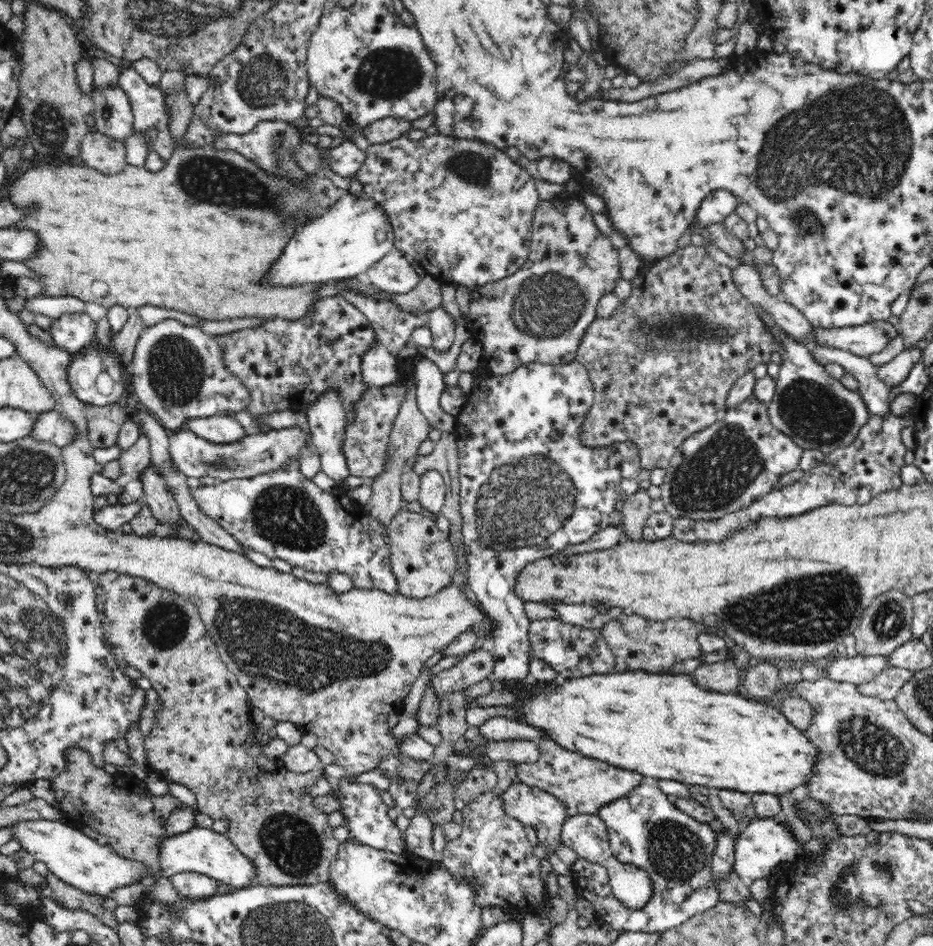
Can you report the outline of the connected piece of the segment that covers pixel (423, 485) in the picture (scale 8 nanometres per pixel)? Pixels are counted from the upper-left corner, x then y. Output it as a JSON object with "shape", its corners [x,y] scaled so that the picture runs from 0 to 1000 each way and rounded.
{"shape":[[[461,497],[450,503],[450,518],[447,530],[450,531],[452,537],[463,541],[468,547],[468,553],[475,556],[477,556],[477,553],[473,550],[473,539],[478,519],[477,508],[472,499]]]}

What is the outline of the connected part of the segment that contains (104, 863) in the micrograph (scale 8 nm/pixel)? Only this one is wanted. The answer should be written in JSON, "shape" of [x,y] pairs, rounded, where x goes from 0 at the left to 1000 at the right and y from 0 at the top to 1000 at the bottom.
{"shape":[[[26,867],[9,874],[13,874],[15,887],[21,889],[25,899],[32,901],[39,910],[46,911],[55,926],[60,926],[86,943],[114,950],[116,945],[134,937],[154,934],[161,941],[168,929],[163,925],[158,929],[154,912],[129,906],[118,893],[107,893],[100,886],[88,882],[83,872],[64,868]]]}

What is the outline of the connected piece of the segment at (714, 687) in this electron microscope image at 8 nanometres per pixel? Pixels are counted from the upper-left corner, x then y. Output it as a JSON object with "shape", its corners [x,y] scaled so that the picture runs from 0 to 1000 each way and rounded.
{"shape":[[[783,697],[750,703],[740,711],[751,727],[773,733],[788,733],[795,721],[796,710]]]}

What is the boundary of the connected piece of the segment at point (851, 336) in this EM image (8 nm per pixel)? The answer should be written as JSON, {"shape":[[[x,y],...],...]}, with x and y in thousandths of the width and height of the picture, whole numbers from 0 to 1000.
{"shape":[[[950,338],[902,347],[874,346],[871,349],[871,357],[879,366],[899,368],[924,377],[943,372],[962,354],[961,347]]]}

